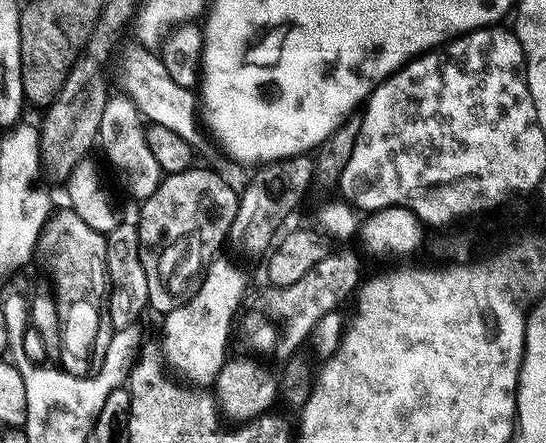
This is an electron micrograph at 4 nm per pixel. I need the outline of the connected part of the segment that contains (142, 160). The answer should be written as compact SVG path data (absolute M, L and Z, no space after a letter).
M120 94L112 95L105 106L105 114L101 114L101 130L99 131L98 147L103 147L109 163L115 167L123 188L135 199L135 202L148 200L157 190L159 181L163 179L164 173L157 164L157 158L153 156L153 150L149 146L147 133L148 125L139 108L130 96Z

